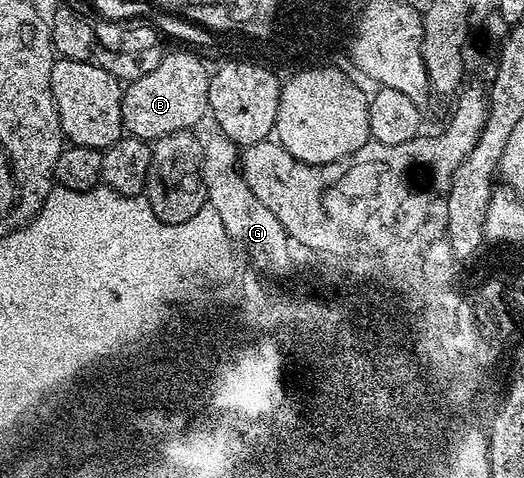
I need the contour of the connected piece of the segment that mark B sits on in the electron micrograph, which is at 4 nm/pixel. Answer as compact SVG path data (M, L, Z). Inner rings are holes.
M192 50L169 51L142 78L131 81L122 92L122 128L125 133L155 136L161 133L187 132L195 129L203 116L209 115L208 81L210 68Z

